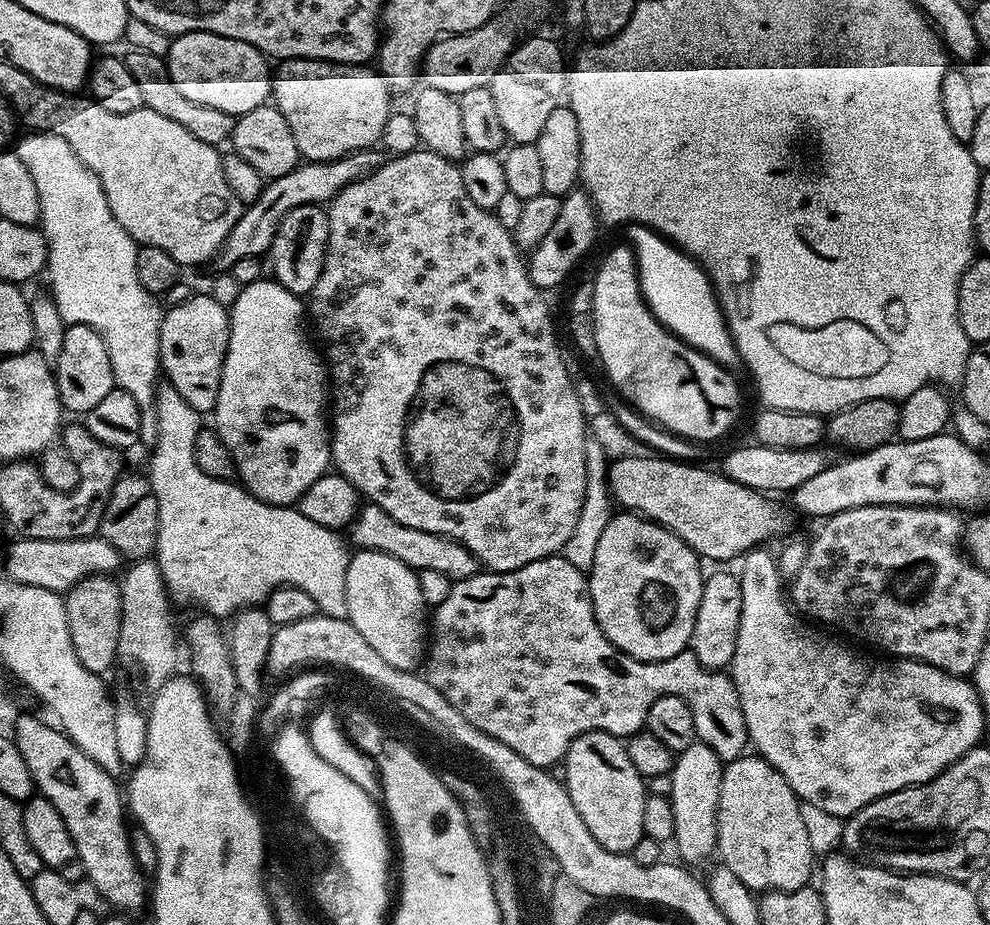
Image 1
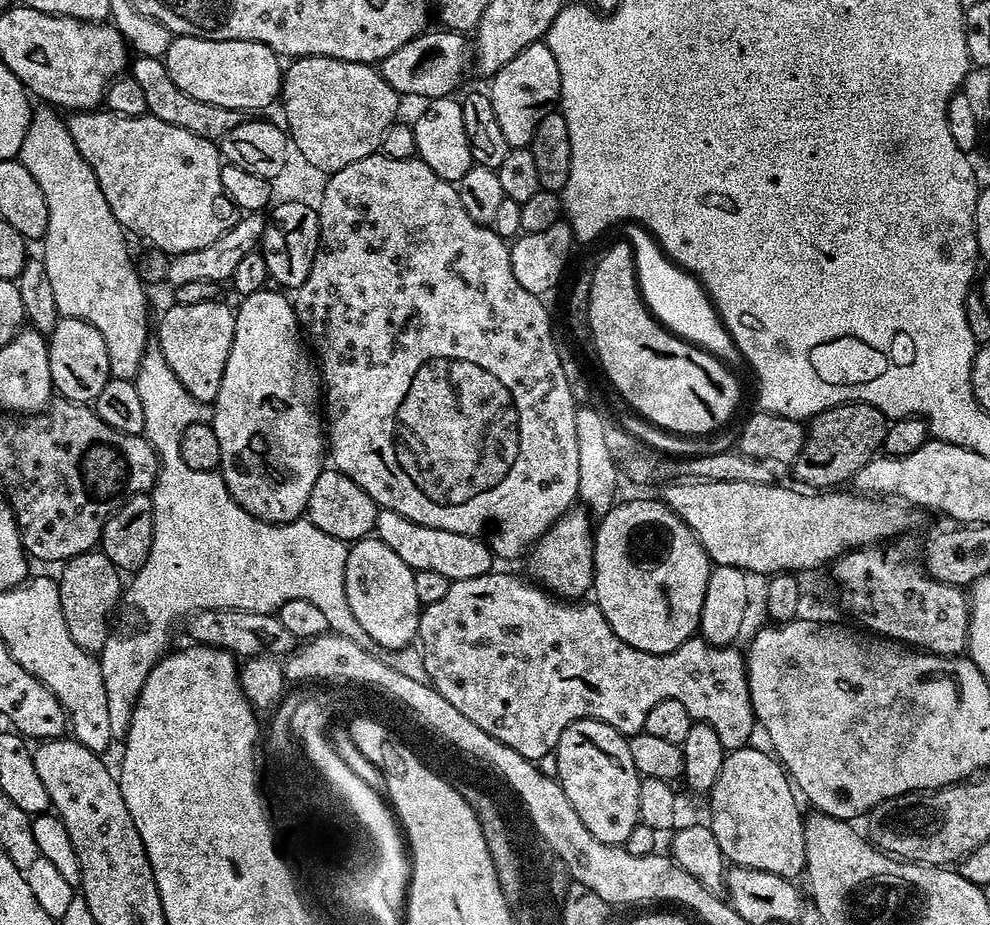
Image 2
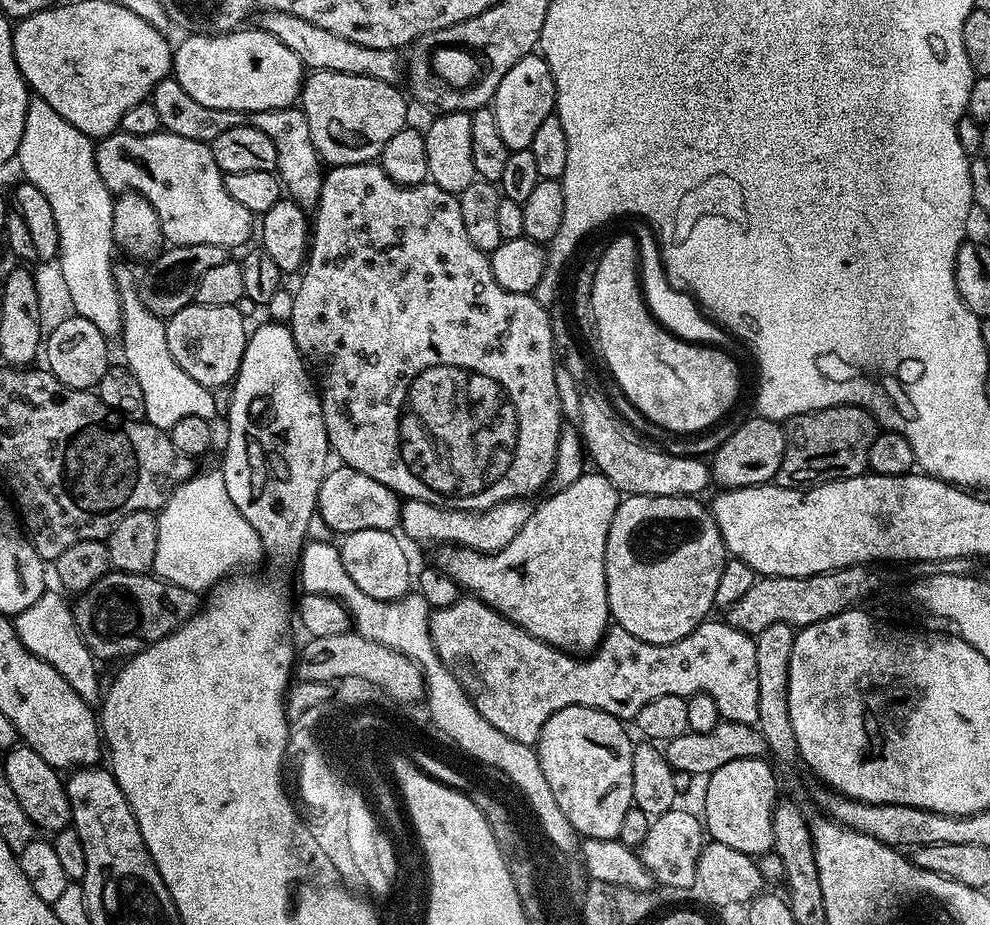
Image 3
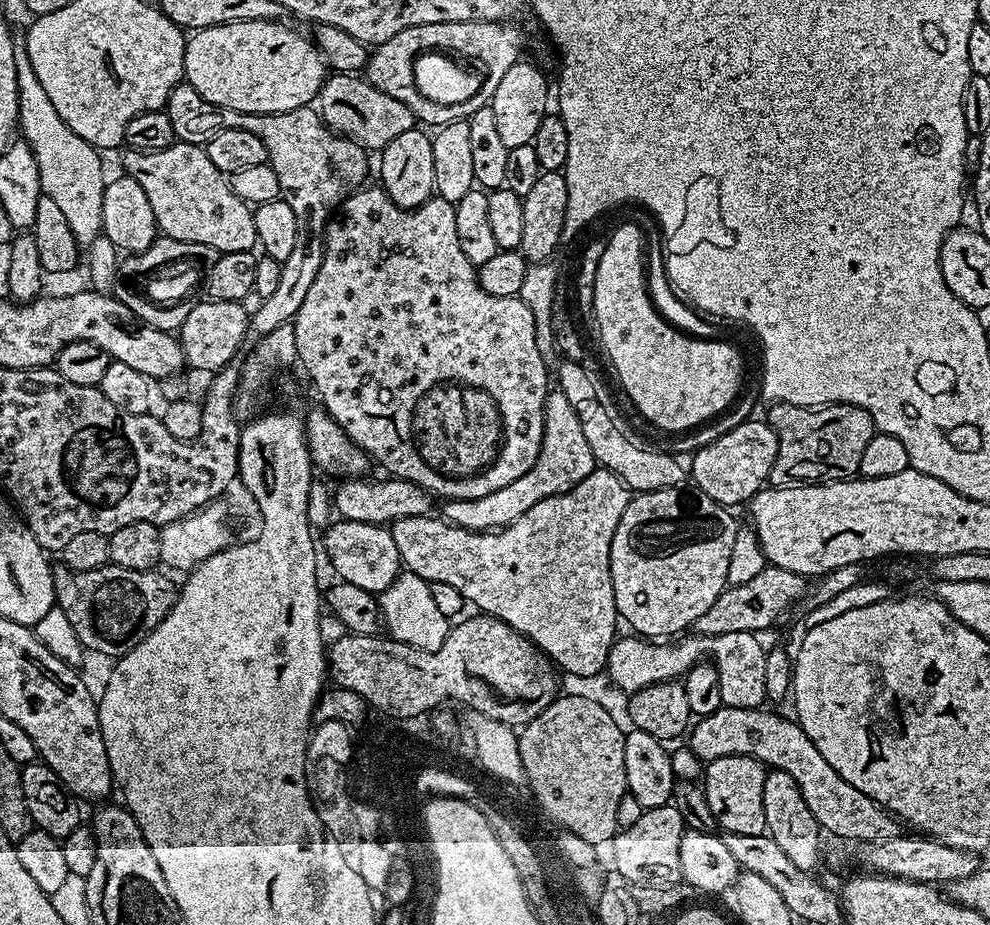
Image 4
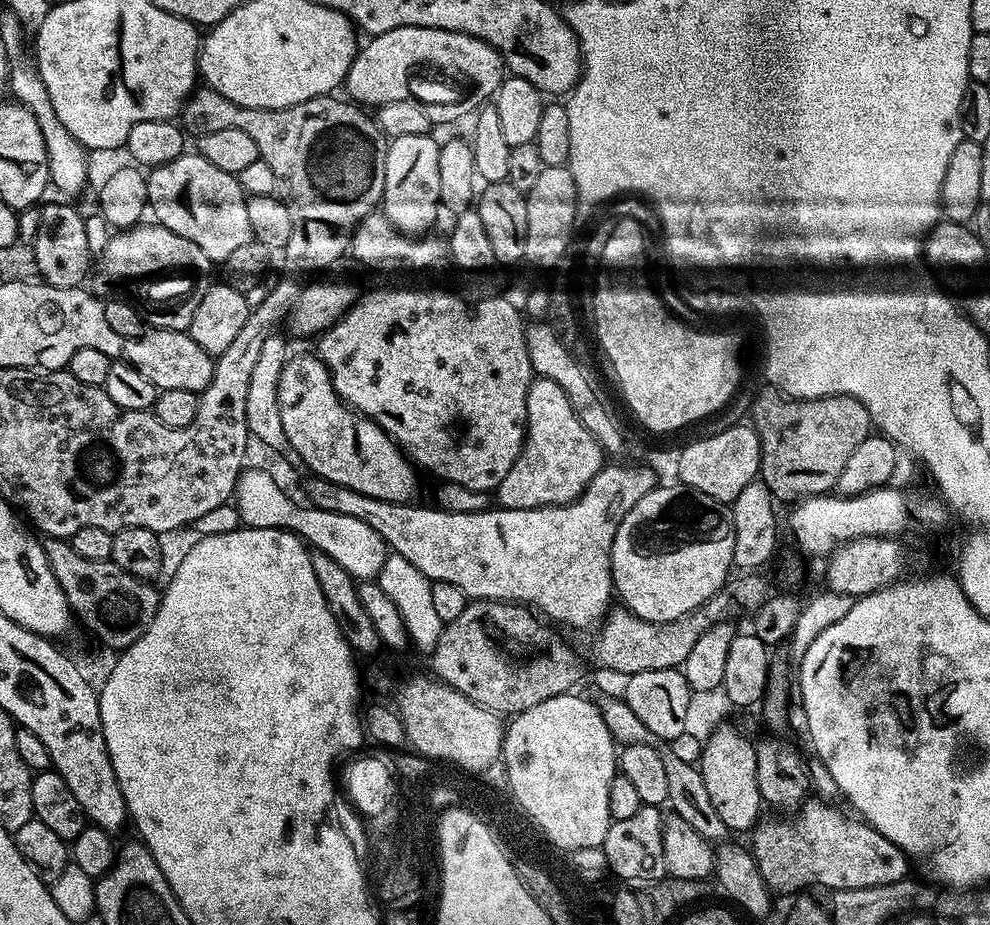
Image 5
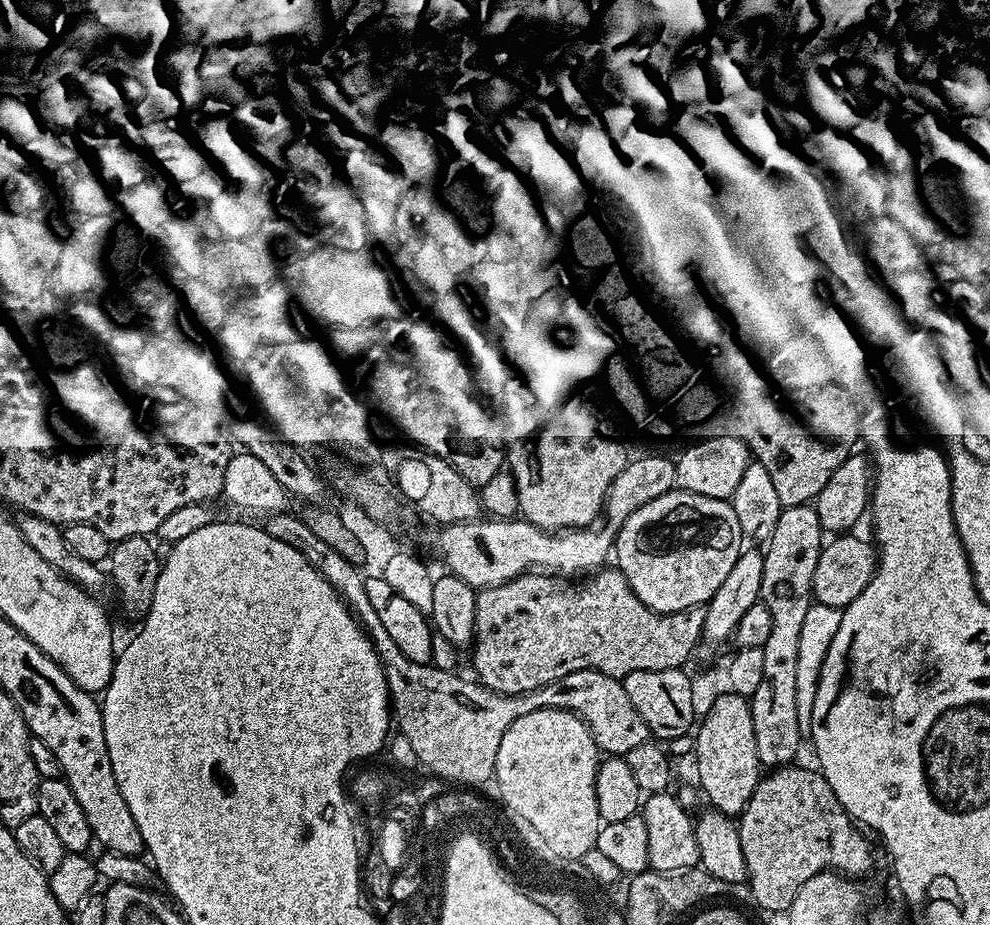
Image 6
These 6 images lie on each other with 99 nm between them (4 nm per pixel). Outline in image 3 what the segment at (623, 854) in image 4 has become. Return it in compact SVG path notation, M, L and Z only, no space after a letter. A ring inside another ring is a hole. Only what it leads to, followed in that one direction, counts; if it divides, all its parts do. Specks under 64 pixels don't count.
M677 806L655 817L648 826L646 838L640 844L638 855L657 885L684 890L696 884L697 859L706 843L703 821Z

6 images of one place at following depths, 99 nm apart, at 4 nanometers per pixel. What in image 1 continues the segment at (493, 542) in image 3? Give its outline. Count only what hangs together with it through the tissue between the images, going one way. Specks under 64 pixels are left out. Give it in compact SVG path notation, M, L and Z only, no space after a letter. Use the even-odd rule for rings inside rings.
M365 503L359 509L358 515L351 525L351 543L357 549L372 549L381 551L382 554L392 555L400 559L406 566L415 570L438 570L441 574L446 574L454 582L465 580L476 575L478 571L478 561L469 548L462 546L456 540L448 536L430 534L426 530L414 530L410 526L402 526L386 510L382 510L377 504Z

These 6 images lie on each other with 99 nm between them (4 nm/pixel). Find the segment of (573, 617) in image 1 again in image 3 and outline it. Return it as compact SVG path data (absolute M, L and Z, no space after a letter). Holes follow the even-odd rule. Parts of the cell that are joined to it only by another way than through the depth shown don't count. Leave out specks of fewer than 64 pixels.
M471 594L455 600L450 606L435 609L428 618L430 622L430 642L434 644L438 658L443 662L445 669L455 674L460 683L463 684L464 691L472 697L472 705L478 710L478 714L482 714L482 718L486 718L486 722L490 722L490 726L494 726L494 730L502 730L502 734L506 734L506 738L514 738L514 742L531 745L535 745L536 739L540 737L542 726L546 726L546 722L551 716L566 706L597 708L606 714L617 716L621 722L632 722L635 721L638 710L642 710L642 706L646 706L646 702L654 702L654 698L662 698L663 696L683 696L687 698L697 696L700 692L705 692L710 698L714 698L714 706L718 706L721 717L727 723L758 725L758 658L754 658L755 639L749 633L738 630L723 619L720 620L706 619L690 634L686 634L686 638L678 638L678 642L670 642L669 644L642 642L642 638L634 638L634 634L630 634L624 628L612 626L605 632L603 640L600 641L600 647L581 658L579 655L563 652L560 648L554 647L553 644L547 644L538 638L534 638L525 628L515 624L512 620L507 620L501 612L495 612L491 606L482 603L481 600L477 600Z

